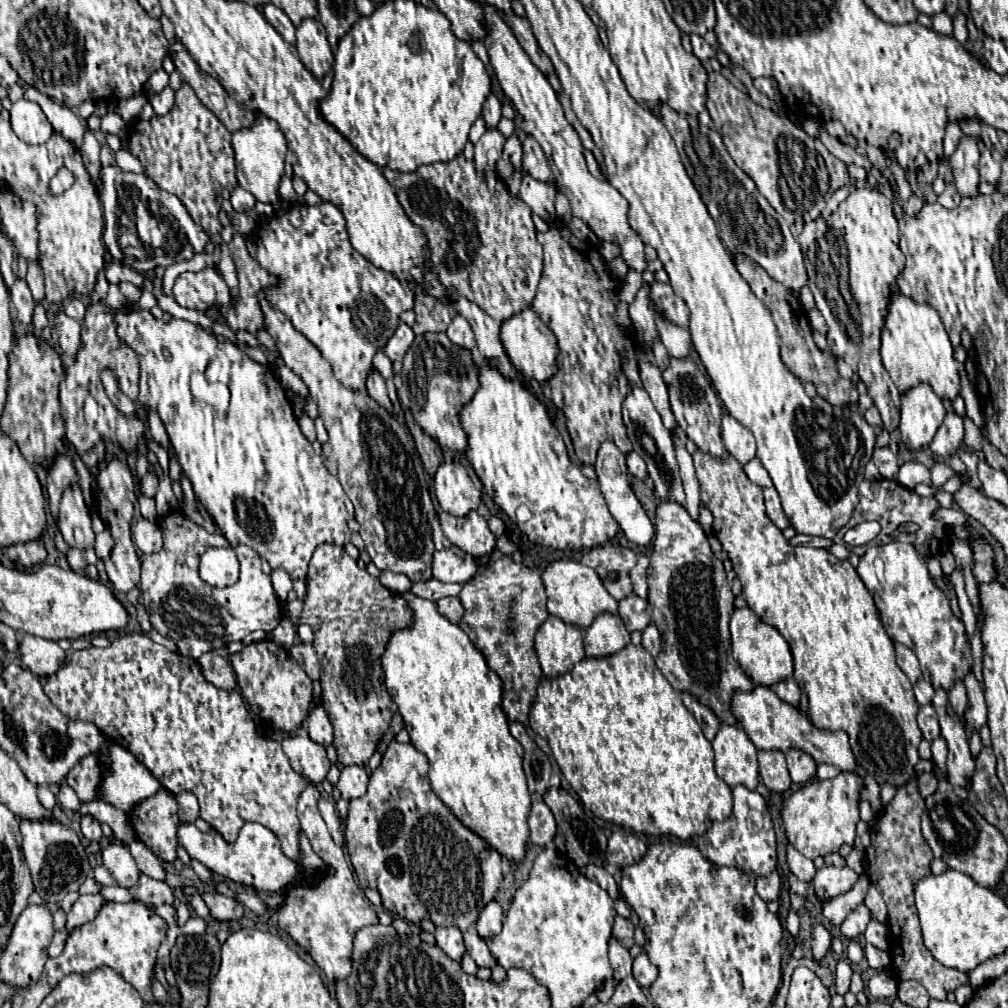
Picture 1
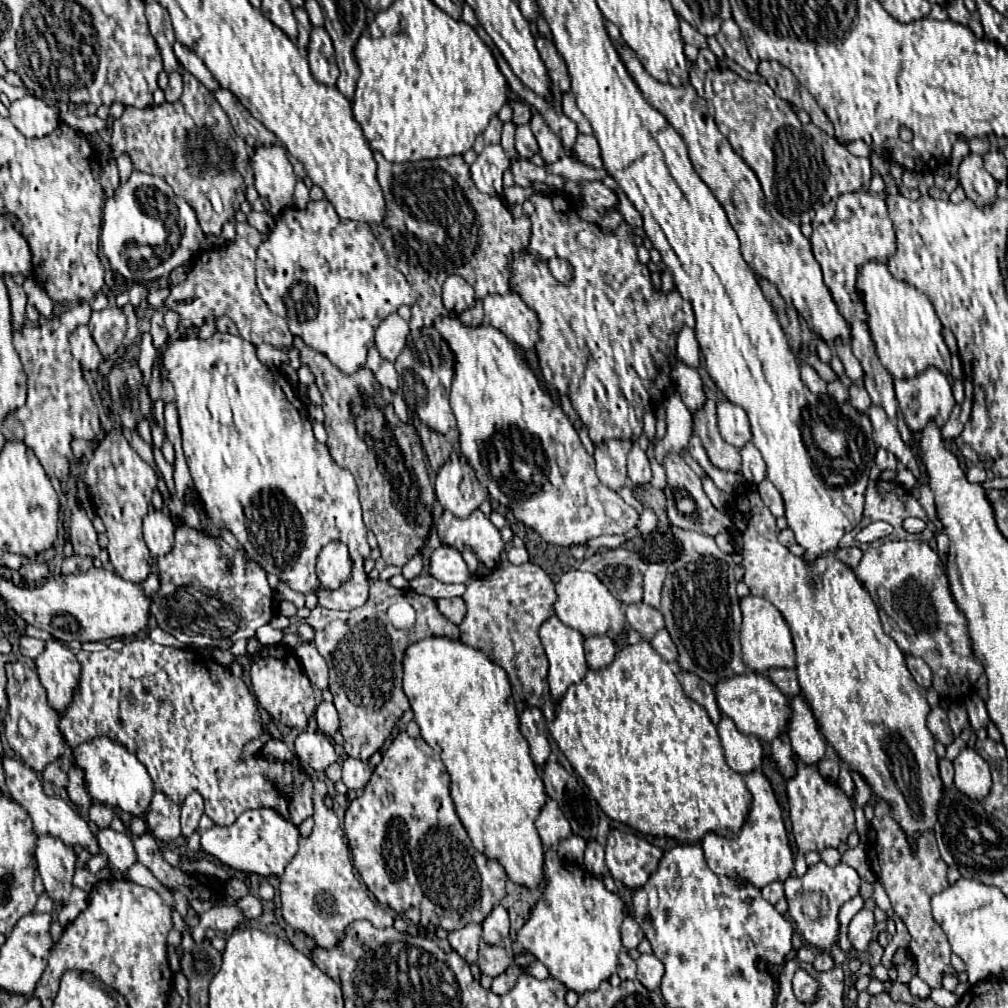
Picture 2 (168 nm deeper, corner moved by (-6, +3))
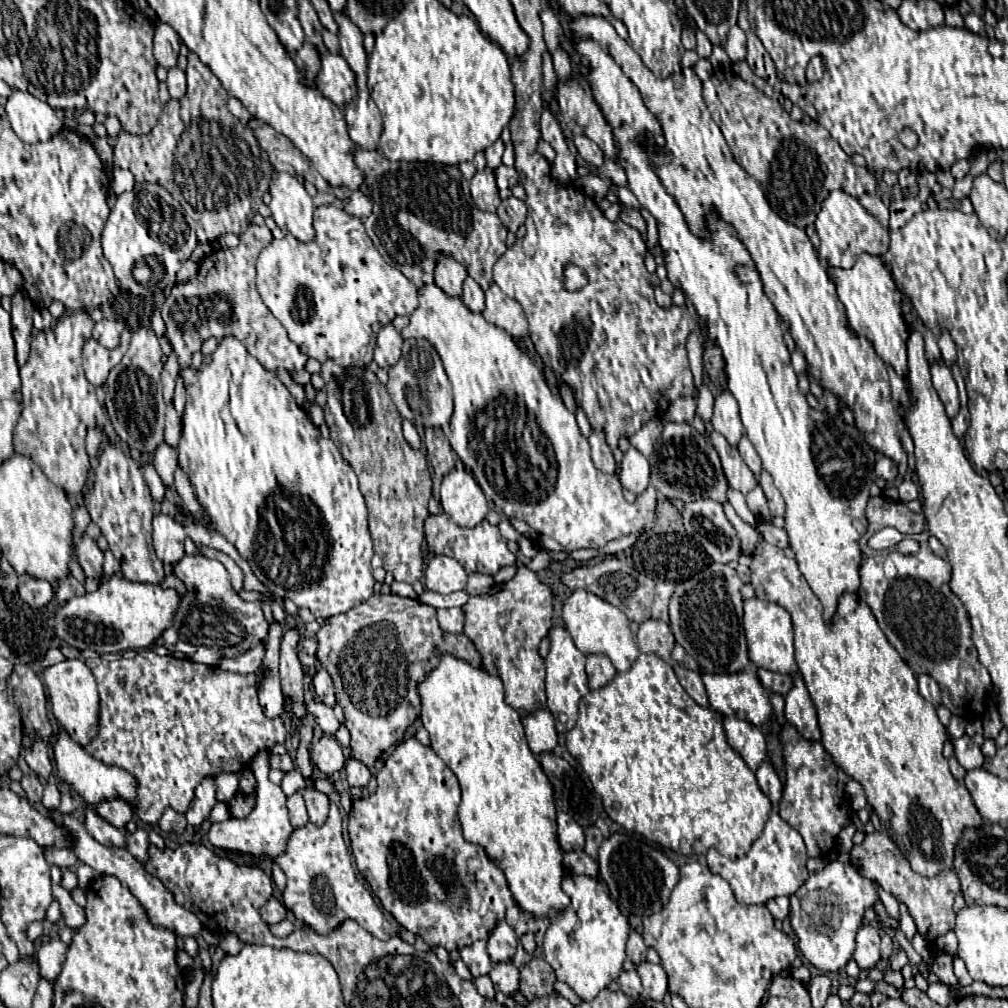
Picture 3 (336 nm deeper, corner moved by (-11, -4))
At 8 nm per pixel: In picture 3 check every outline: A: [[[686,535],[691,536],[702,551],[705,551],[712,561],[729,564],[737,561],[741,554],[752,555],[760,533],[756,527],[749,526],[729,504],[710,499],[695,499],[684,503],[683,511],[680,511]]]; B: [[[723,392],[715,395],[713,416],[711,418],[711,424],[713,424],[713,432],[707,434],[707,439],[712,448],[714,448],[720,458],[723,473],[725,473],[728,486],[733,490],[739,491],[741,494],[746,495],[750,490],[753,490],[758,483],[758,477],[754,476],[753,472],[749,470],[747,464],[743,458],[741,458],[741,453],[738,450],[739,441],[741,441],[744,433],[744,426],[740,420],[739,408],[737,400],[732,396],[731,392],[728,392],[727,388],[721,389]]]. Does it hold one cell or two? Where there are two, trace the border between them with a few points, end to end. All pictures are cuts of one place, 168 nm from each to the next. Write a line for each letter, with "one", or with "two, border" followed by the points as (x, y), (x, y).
A: two, border (722, 503), (722, 511), (736, 531), (739, 549), (742, 553)
B: two, border (714, 430), (718, 431), (732, 445), (737, 447)

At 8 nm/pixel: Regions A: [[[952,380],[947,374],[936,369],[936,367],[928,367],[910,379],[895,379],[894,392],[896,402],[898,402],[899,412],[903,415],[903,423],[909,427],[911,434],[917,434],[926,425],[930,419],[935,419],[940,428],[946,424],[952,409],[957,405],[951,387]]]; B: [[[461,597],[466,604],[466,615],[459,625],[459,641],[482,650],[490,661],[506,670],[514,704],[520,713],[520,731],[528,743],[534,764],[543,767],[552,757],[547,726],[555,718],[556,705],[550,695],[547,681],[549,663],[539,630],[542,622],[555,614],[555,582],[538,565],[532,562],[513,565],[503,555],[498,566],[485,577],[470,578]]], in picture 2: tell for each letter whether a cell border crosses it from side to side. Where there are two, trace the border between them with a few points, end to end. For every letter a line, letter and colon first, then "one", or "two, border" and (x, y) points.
A: one
B: two, border (520, 713), (527, 707), (537, 707), (549, 721)

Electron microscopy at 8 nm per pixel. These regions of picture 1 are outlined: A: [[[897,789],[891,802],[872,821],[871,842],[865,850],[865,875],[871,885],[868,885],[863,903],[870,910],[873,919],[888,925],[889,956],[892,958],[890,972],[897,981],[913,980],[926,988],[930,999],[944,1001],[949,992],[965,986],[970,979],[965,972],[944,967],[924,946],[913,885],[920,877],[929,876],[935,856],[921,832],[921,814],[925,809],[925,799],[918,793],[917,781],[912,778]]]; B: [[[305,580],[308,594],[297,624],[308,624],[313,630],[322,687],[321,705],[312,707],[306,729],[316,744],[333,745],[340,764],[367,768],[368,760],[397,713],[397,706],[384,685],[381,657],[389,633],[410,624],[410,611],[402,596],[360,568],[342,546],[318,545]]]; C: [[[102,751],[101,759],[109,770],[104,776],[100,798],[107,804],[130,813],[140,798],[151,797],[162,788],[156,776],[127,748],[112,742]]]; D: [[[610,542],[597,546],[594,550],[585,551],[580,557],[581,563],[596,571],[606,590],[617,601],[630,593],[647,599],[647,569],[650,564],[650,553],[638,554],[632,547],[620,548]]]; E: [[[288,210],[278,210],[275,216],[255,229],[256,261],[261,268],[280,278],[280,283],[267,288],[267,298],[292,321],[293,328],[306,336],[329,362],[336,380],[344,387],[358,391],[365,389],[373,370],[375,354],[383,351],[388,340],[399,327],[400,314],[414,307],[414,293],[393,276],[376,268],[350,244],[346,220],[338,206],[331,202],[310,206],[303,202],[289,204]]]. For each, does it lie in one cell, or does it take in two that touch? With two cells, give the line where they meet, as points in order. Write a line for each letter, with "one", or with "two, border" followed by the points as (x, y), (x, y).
A: two, border (871, 885), (880, 893), (883, 899), (886, 907), (887, 922)
B: two, border (321, 704), (331, 725), (333, 744)
C: one
D: two, border (639, 554), (629, 570), (633, 592)
E: one

